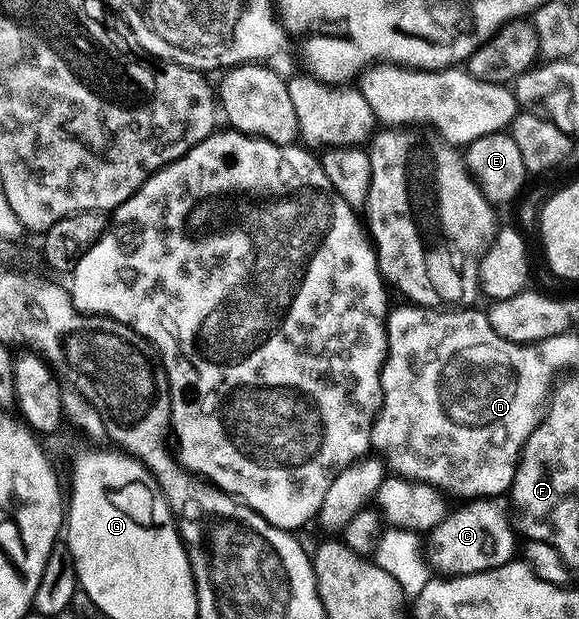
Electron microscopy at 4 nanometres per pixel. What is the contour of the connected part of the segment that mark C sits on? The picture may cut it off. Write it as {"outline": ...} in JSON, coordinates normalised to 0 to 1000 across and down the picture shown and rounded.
{"outline":[[[810,805],[789,822],[770,826],[769,835],[737,863],[737,910],[750,926],[763,932],[805,931],[834,921],[860,918],[881,910],[886,898],[886,847],[879,842],[881,822],[865,805]]]}

